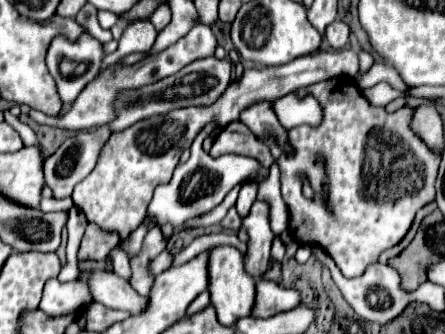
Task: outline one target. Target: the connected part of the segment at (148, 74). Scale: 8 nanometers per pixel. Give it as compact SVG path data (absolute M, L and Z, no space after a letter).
M196 24L188 34L184 34L176 44L172 44L170 48L166 48L164 52L160 54L154 54L154 56L146 56L142 58L140 62L132 64L132 66L118 66L114 70L108 68L100 78L92 80L82 92L80 96L74 100L74 106L68 114L64 114L62 118L52 118L52 116L46 116L42 112L36 112L36 110L30 110L30 118L40 122L40 124L48 124L48 126L58 126L58 128L66 128L66 130L82 130L82 128L98 128L98 126L104 126L108 124L110 120L114 120L114 100L116 100L116 94L118 90L130 90L130 88L140 88L140 86L146 86L146 84L152 84L156 80L162 80L166 76L172 76L176 74L180 68L184 68L186 64L194 62L194 60L200 60L200 58L208 58L208 56L214 56L214 50L218 46L218 40L212 32L212 28L208 26L202 26L202 24Z

